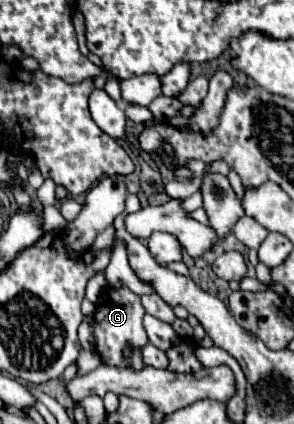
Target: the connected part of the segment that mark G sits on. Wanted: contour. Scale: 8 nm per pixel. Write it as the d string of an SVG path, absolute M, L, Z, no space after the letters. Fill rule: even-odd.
M111 288L107 298L97 306L95 310L95 340L97 340L97 352L103 360L103 364L109 364L109 366L129 366L133 370L141 370L145 364L141 362L141 352L139 348L147 344L147 334L143 330L143 316L145 316L145 310L141 306L141 298L133 292L129 292L127 288ZM125 344L133 344L133 356L131 358L123 358L123 346Z

